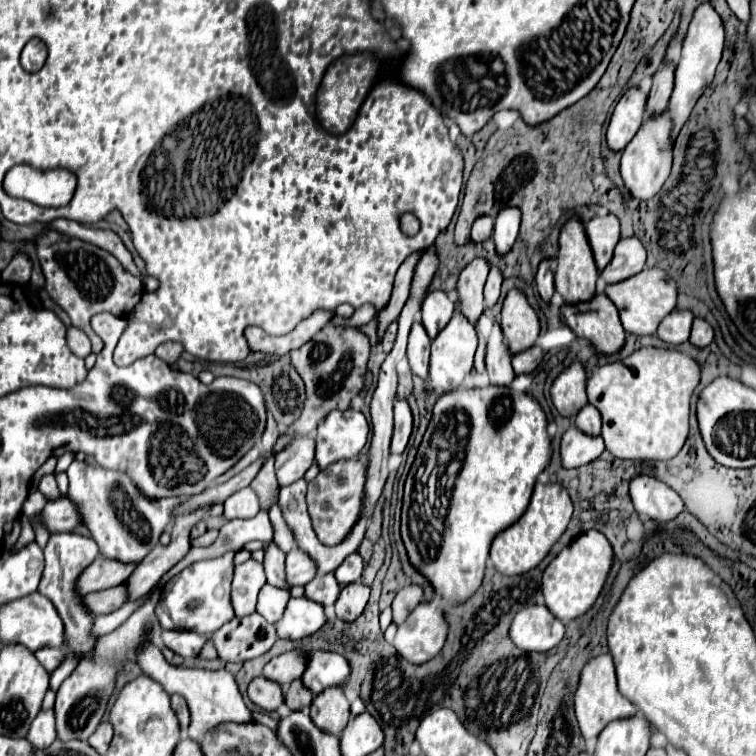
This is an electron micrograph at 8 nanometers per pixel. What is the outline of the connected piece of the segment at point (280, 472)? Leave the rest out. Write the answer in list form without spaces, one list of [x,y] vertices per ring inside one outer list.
[[[297,437],[277,453],[275,457],[275,473],[281,487],[291,485],[297,479],[303,479],[307,469],[315,463],[315,439],[313,437]]]

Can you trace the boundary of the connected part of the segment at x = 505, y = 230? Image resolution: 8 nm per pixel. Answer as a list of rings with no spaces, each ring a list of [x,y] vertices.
[[[507,205],[499,211],[499,215],[495,217],[495,229],[493,229],[493,239],[495,239],[497,253],[507,253],[511,249],[511,245],[517,241],[519,225],[521,225],[519,207]]]

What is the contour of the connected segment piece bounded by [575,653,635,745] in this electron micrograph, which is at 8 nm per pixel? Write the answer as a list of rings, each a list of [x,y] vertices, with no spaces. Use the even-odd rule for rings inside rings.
[[[609,653],[605,655],[597,655],[593,659],[589,659],[585,663],[585,667],[581,669],[581,677],[579,677],[579,685],[575,691],[575,717],[579,721],[579,727],[583,731],[583,737],[589,745],[595,743],[597,735],[603,731],[603,727],[619,717],[629,717],[635,715],[635,705],[631,705],[631,701],[627,701],[619,689],[617,689],[617,679],[615,679],[615,665]]]

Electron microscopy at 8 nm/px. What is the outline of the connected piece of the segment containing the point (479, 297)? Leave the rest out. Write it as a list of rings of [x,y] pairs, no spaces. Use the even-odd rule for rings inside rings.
[[[475,257],[459,275],[457,281],[457,303],[463,315],[475,323],[485,311],[483,305],[483,285],[489,273],[489,263],[485,257]]]

